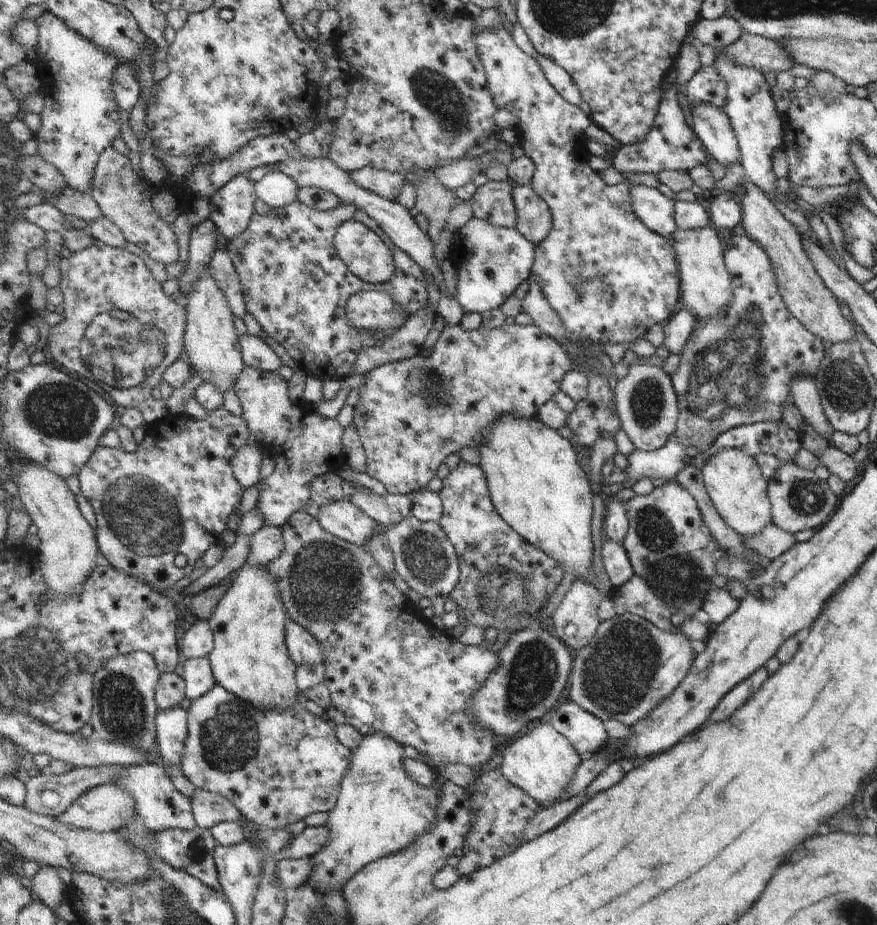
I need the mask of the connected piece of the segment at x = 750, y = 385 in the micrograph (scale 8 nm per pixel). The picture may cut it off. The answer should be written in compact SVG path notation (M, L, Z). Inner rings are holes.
M745 234L733 235L729 242L731 244L725 252L725 265L730 273L730 288L734 299L723 312L707 321L699 321L686 348L679 354L682 361L672 376L680 406L677 430L663 448L657 451L637 449L627 457L625 472L631 482L643 478L648 478L655 485L675 481L683 467L691 465L691 459L699 456L722 432L741 425L780 420L781 406L789 402L786 387L789 379L795 375L809 375L813 378L824 355L821 339L805 330L783 304L771 263L763 249Z

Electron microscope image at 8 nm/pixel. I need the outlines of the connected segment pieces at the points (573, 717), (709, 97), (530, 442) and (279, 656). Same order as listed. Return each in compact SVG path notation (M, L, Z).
M571 700L555 708L547 720L574 744L582 758L603 751L612 740L599 717Z
M703 65L687 82L685 94L691 110L697 103L709 103L721 109L725 98L723 79L711 65Z
M505 415L482 438L478 446L480 465L484 468L490 495L498 513L525 540L552 556L565 570L572 570L576 581L583 579L591 583L593 566L593 490L589 476L579 464L576 448L563 438L557 429L548 427L537 416L532 419Z
M247 564L227 583L230 584L227 594L209 620L214 630L215 648L207 658L218 684L260 711L292 707L301 692L296 676L298 665L291 658L286 643L289 616L277 585L266 566Z

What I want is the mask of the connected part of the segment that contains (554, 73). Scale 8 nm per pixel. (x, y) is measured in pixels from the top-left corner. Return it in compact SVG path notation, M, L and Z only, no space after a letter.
M533 45L521 46L521 48L539 63L547 80L549 80L565 100L568 100L575 106L579 106L583 102L582 92L567 70L556 62L553 62L548 56L541 54Z

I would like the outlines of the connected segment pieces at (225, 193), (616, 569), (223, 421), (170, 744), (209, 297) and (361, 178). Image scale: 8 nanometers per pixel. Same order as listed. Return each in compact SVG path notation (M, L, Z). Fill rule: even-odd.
M245 173L232 178L209 202L209 218L230 242L247 230L258 201L255 182Z
M604 538L601 556L604 570L614 589L627 584L636 574L623 544Z
M219 409L218 411L210 412L209 418L207 420L197 420L196 418L191 418L189 415L183 413L178 415L167 414L167 416L160 421L154 422L151 426L147 426L146 434L143 441L140 443L140 447L134 453L126 453L122 448L121 449L112 449L109 447L98 447L98 450L94 452L94 455L91 456L90 462L86 464L85 467L82 468L78 478L80 482L80 488L82 489L82 494L84 495L89 502L93 505L95 509L97 518L98 518L98 527L96 530L96 536L98 539L99 550L101 554L106 558L109 562L109 566L115 567L118 571L125 573L126 575L131 575L135 577L139 581L143 581L148 585L151 585L158 593L163 593L163 590L167 590L167 588L175 589L175 584L181 580L181 578L185 578L195 570L195 564L197 564L197 560L199 558L203 558L205 556L205 552L213 546L213 544L223 545L224 538L222 537L226 534L226 529L228 528L227 524L230 521L230 516L232 512L235 511L239 504L241 504L241 498L243 498L243 488L242 484L239 484L239 481L235 478L234 470L232 467L232 458L236 455L238 449L242 449L245 445L247 445L247 438L249 438L249 427L247 421L244 419L243 415L241 417L233 416L231 412L227 412L225 409Z
M181 706L171 710L160 710L156 716L156 725L158 728L158 743L160 746L160 756L165 766L176 766L181 768L184 757L186 740L189 736L188 711L183 710Z
M208 269L206 274L199 280L196 280L196 284L191 288L188 296L187 302L187 324L186 324L186 354L187 360L193 368L195 374L197 374L202 380L203 383L211 383L213 386L216 386L219 390L223 392L227 392L227 390L235 390L236 385L238 384L238 378L241 376L243 369L246 367L246 361L242 355L242 346L240 345L239 334L237 334L237 330L235 330L235 324L233 324L233 320L235 320L236 316L231 312L231 308L229 308L229 302L227 302L227 298L225 298L225 294L221 292L221 288L217 286L217 282L215 282L215 278L213 278L212 272Z
M365 167L349 173L354 181L364 189L378 194L387 200L397 200L404 187L404 174L392 173L375 167Z

